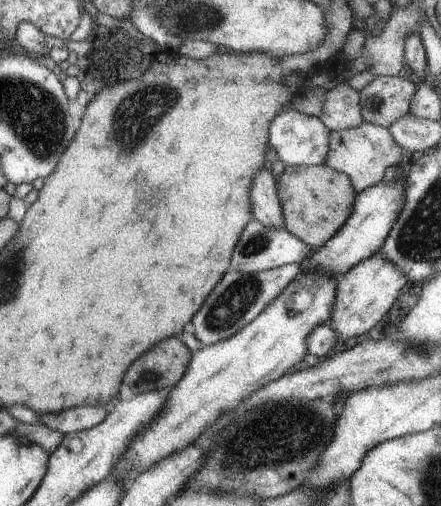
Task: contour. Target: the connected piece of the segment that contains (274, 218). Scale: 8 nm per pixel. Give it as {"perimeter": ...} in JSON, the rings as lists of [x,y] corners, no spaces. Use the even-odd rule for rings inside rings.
{"perimeter":[[[266,167],[262,168],[250,188],[250,202],[253,218],[256,219],[264,228],[285,228],[284,212],[280,206],[277,192],[277,180]]]}

